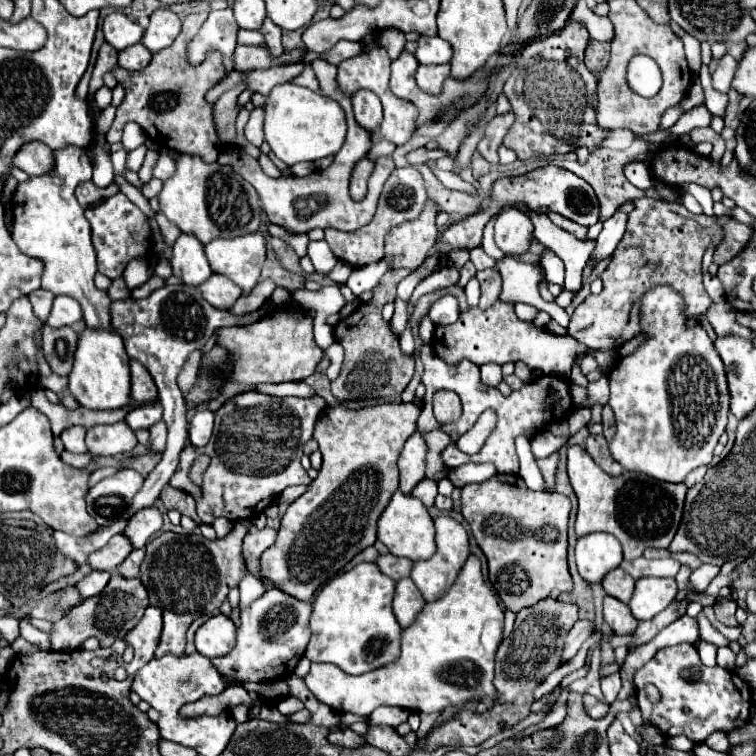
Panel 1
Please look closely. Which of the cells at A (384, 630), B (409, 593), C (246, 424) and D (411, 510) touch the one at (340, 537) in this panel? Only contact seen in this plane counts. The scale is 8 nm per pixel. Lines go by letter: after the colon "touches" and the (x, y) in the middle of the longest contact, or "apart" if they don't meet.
A: touches (323, 585)
B: apart
C: touches (316, 421)
D: touches (381, 512)

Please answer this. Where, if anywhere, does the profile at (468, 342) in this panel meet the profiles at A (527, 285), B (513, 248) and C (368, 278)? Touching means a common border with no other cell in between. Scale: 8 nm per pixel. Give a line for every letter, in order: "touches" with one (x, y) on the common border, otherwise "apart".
A: touches (506, 302)
B: apart
C: apart

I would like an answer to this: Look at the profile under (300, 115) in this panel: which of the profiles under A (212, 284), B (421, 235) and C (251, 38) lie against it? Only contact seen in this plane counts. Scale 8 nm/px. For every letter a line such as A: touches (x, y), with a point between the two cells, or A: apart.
A: apart
B: apart
C: apart

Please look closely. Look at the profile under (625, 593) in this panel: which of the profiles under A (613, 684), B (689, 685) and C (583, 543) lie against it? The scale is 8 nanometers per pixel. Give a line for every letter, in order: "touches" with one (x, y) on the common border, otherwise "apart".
A: apart
B: apart
C: touches (608, 572)

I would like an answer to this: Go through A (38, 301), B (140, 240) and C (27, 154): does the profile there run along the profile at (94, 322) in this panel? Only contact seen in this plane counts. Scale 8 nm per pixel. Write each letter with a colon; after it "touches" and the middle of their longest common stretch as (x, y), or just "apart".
A: touches (49, 291)
B: touches (91, 239)
C: touches (46, 173)

